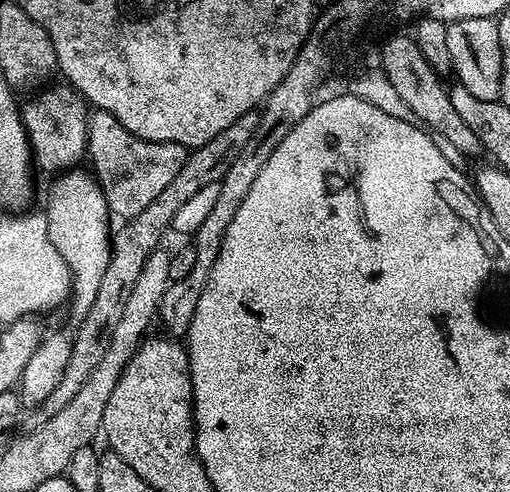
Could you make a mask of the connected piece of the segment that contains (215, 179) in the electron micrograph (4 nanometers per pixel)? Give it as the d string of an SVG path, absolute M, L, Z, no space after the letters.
M258 111L241 114L241 118L237 118L237 122L232 122L231 125L225 126L225 130L221 130L221 134L217 134L217 138L209 138L209 142L205 142L205 146L190 149L181 170L177 170L177 178L173 178L173 182L169 182L169 186L165 186L165 190L161 190L161 194L157 194L157 198L153 198L153 202L149 202L149 206L145 206L145 210L141 210L141 214L137 214L132 220L122 221L114 229L109 266L105 266L105 275L101 277L101 282L97 286L93 306L89 306L89 314L85 314L83 321L74 325L73 354L69 354L69 366L65 366L65 375L61 377L57 390L53 390L53 394L49 394L49 398L45 398L45 402L41 402L41 406L24 411L20 415L17 425L20 433L32 432L45 426L45 422L49 422L49 418L53 418L53 414L60 412L80 392L81 386L85 386L89 374L93 374L93 370L97 370L101 358L105 358L105 350L109 350L111 335L113 330L117 330L121 310L125 310L125 301L129 299L129 294L141 274L141 266L145 266L149 254L160 247L159 239L171 232L173 214L177 214L177 210L181 210L181 205L188 198L193 198L193 194L197 194L197 190L201 190L201 186L217 184L222 180L225 170L229 170L229 166L233 166L233 158L237 158L237 154L241 154L241 150L245 150L249 138L253 138L253 134L257 134L259 117Z

